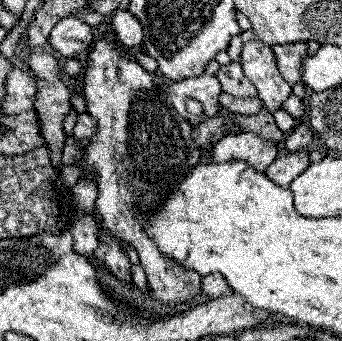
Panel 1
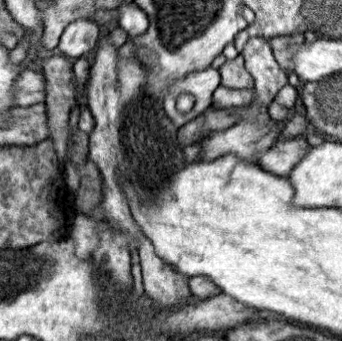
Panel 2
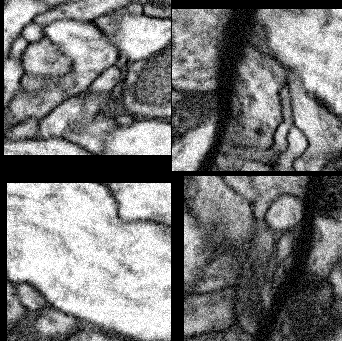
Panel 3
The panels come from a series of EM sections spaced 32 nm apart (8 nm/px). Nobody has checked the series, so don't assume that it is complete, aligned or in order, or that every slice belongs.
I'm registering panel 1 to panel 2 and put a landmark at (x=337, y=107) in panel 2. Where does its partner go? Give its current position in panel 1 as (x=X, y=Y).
(x=341, y=120)

